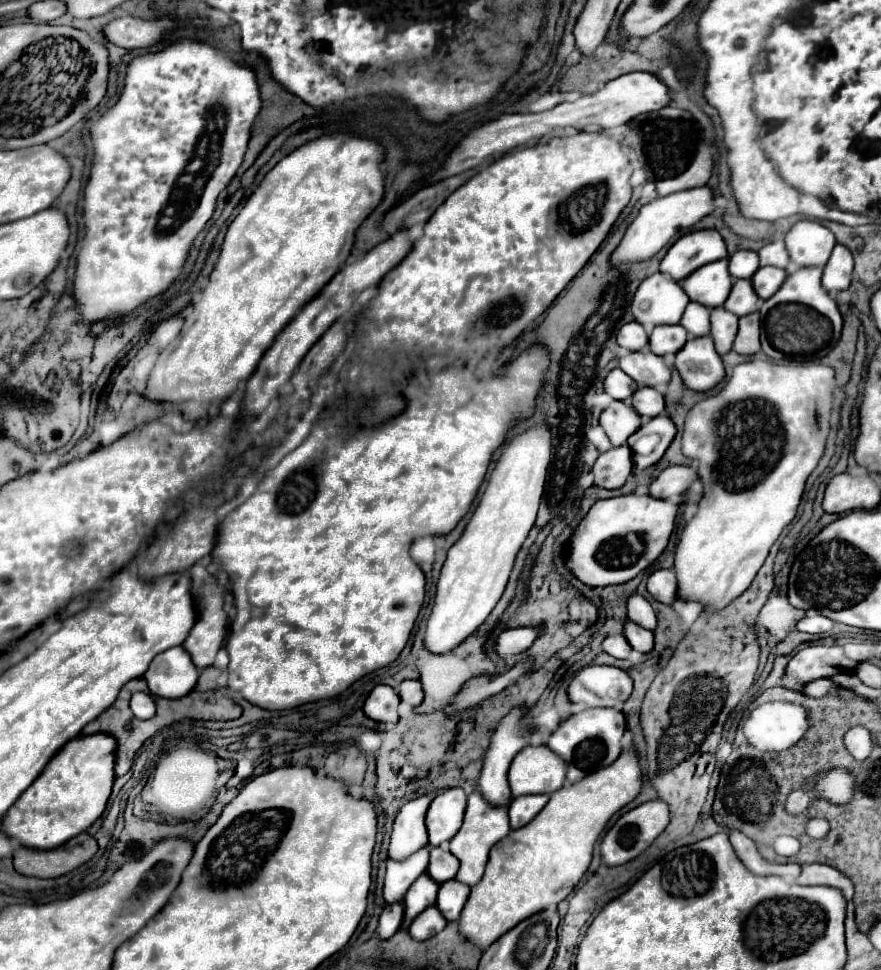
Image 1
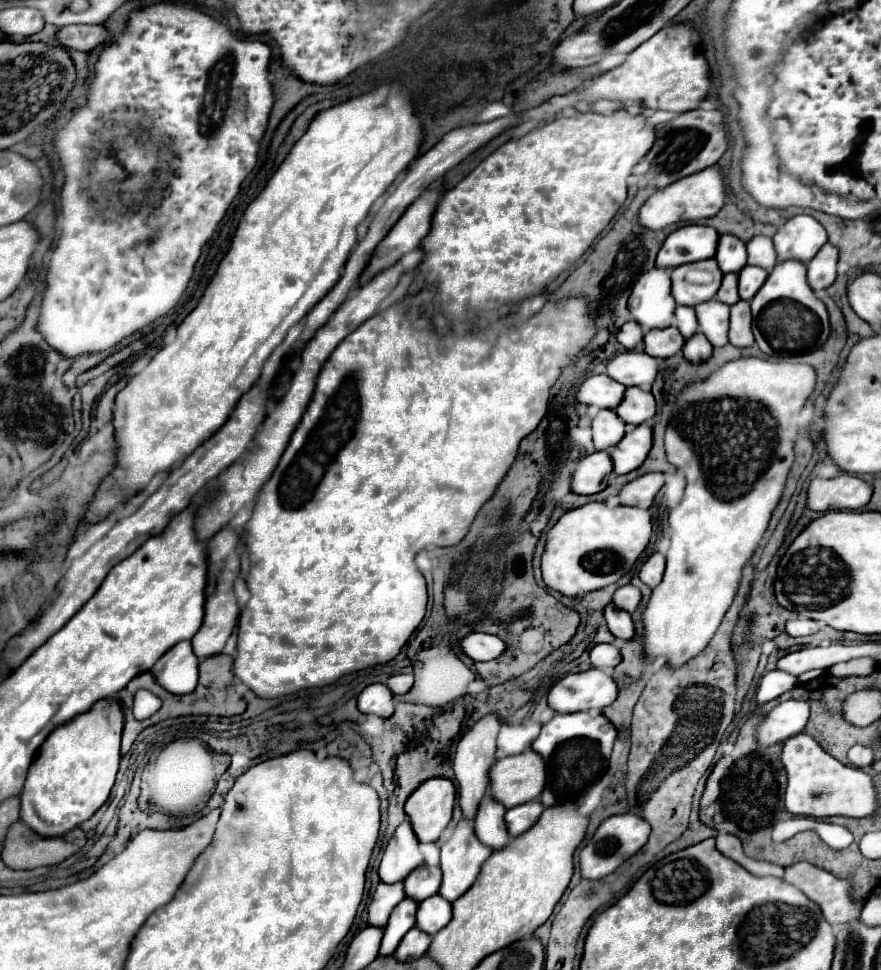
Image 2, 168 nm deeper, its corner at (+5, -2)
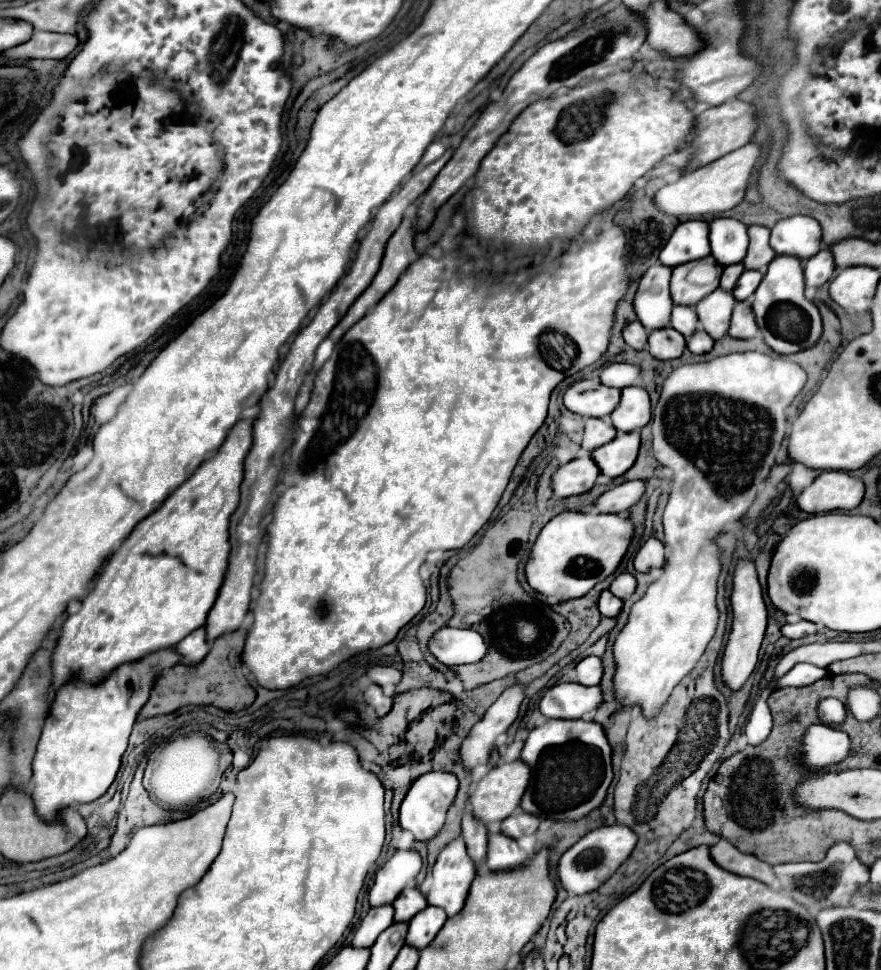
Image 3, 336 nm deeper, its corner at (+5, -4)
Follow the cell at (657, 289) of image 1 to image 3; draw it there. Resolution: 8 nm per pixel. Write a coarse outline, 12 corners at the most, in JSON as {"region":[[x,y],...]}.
{"region":[[652,266],[640,280],[634,310],[646,326],[670,326],[670,274]]}

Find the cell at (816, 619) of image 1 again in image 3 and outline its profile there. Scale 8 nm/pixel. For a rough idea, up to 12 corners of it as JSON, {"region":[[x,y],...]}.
{"region":[[812,622],[784,624],[782,636],[802,638],[816,632]]}

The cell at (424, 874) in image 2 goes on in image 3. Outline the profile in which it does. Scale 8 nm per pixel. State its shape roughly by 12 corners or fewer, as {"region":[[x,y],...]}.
{"region":[[406,888],[392,906],[394,922],[410,922],[428,904],[418,888]]}

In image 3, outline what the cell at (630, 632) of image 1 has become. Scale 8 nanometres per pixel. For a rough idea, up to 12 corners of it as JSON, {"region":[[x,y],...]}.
{"region":[[610,590],[600,594],[600,614],[616,618],[622,610],[622,600]]}

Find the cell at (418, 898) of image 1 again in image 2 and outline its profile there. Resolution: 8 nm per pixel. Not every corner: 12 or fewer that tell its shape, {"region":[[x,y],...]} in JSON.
{"region":[[408,898],[390,914],[380,954],[394,954],[416,924],[418,902]]}

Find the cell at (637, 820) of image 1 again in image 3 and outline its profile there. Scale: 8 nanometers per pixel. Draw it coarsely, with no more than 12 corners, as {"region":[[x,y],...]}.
{"region":[[600,826],[558,860],[562,888],[600,888],[636,846],[628,826]]}

